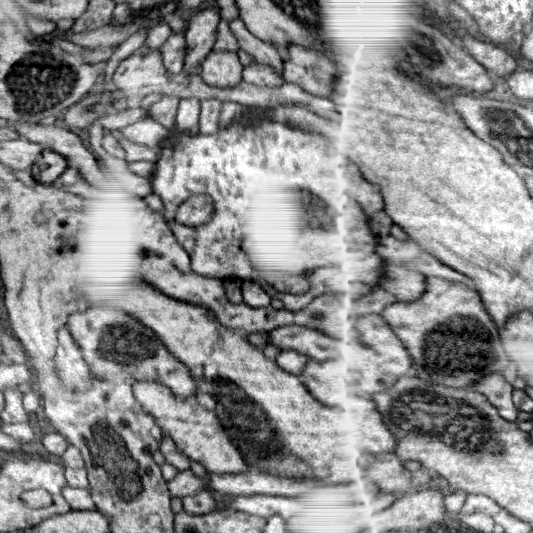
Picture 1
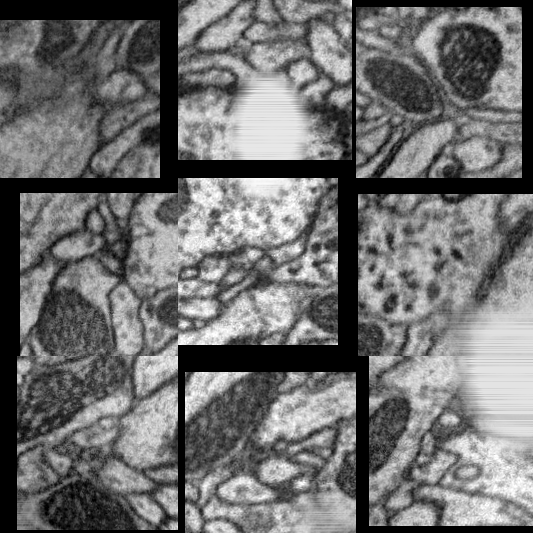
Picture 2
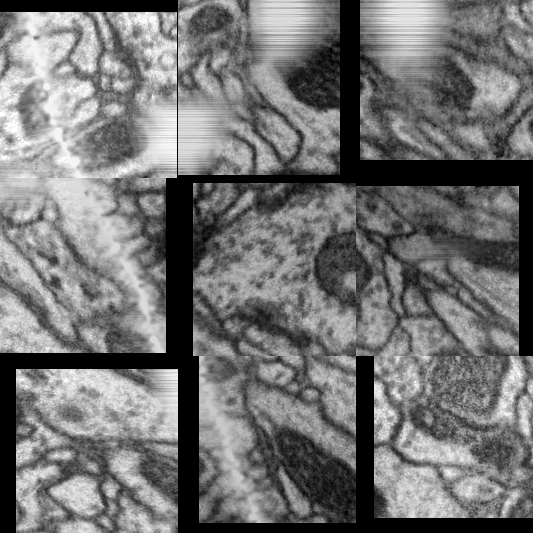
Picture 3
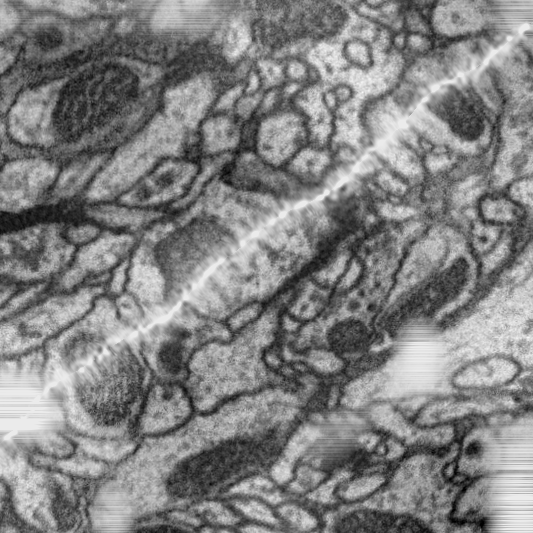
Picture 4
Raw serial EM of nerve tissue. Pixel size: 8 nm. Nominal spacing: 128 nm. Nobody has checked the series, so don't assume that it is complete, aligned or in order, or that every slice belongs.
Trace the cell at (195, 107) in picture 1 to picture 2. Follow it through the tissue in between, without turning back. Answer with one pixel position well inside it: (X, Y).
(314, 95)

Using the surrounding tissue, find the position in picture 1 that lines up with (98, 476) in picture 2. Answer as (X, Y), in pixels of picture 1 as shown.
(421, 518)

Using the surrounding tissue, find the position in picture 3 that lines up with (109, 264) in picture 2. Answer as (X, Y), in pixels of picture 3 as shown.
(404, 312)

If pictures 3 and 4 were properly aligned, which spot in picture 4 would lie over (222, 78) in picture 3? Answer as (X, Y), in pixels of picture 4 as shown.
(282, 61)

